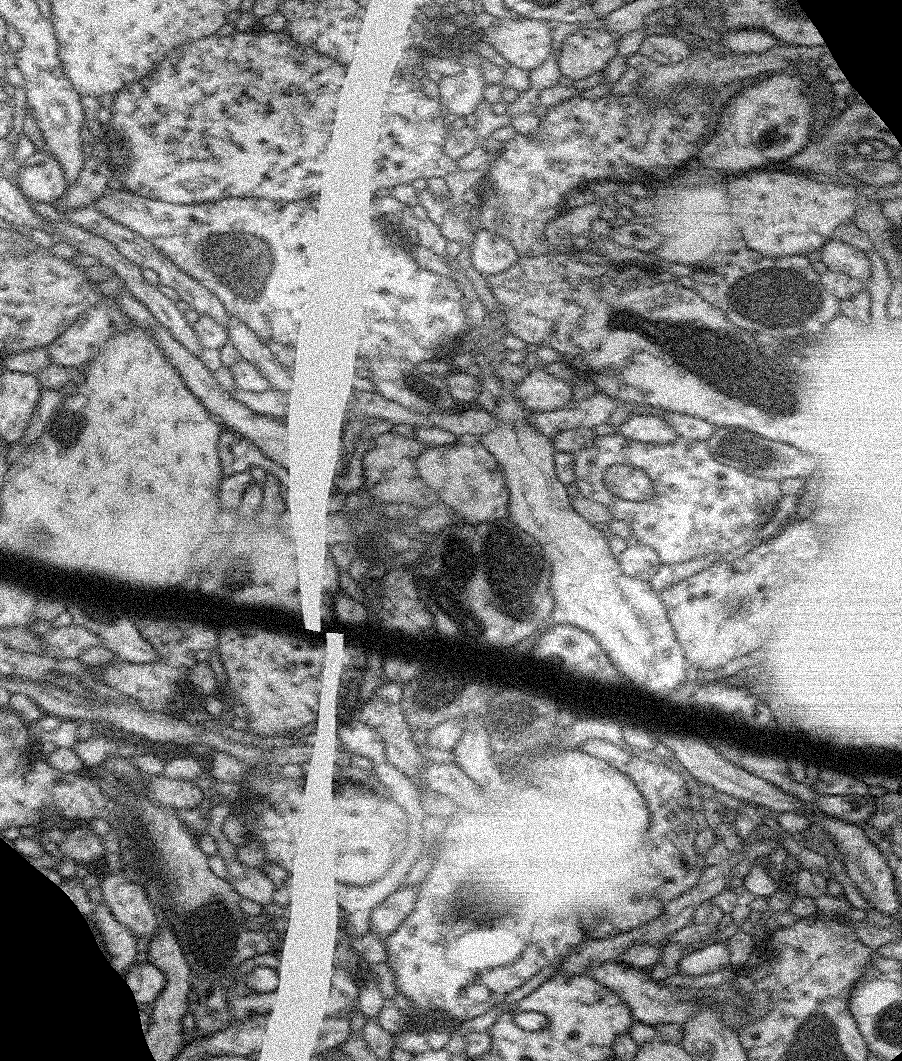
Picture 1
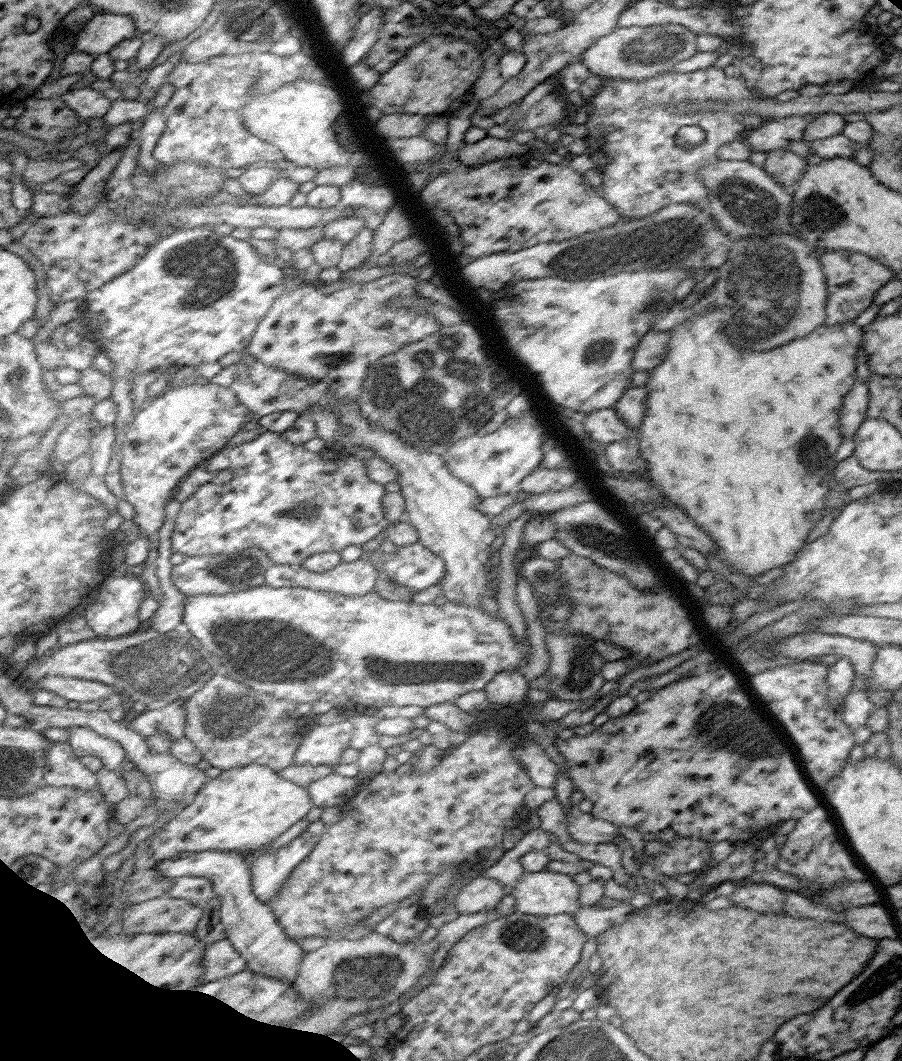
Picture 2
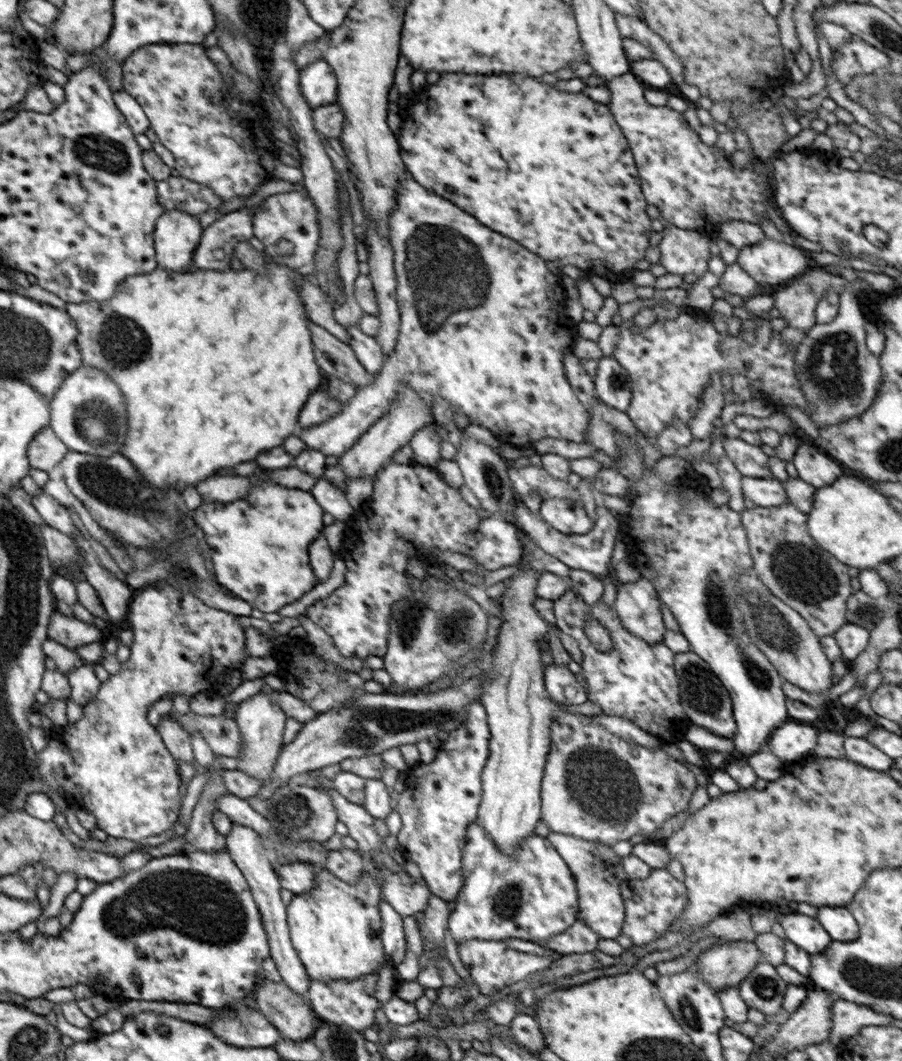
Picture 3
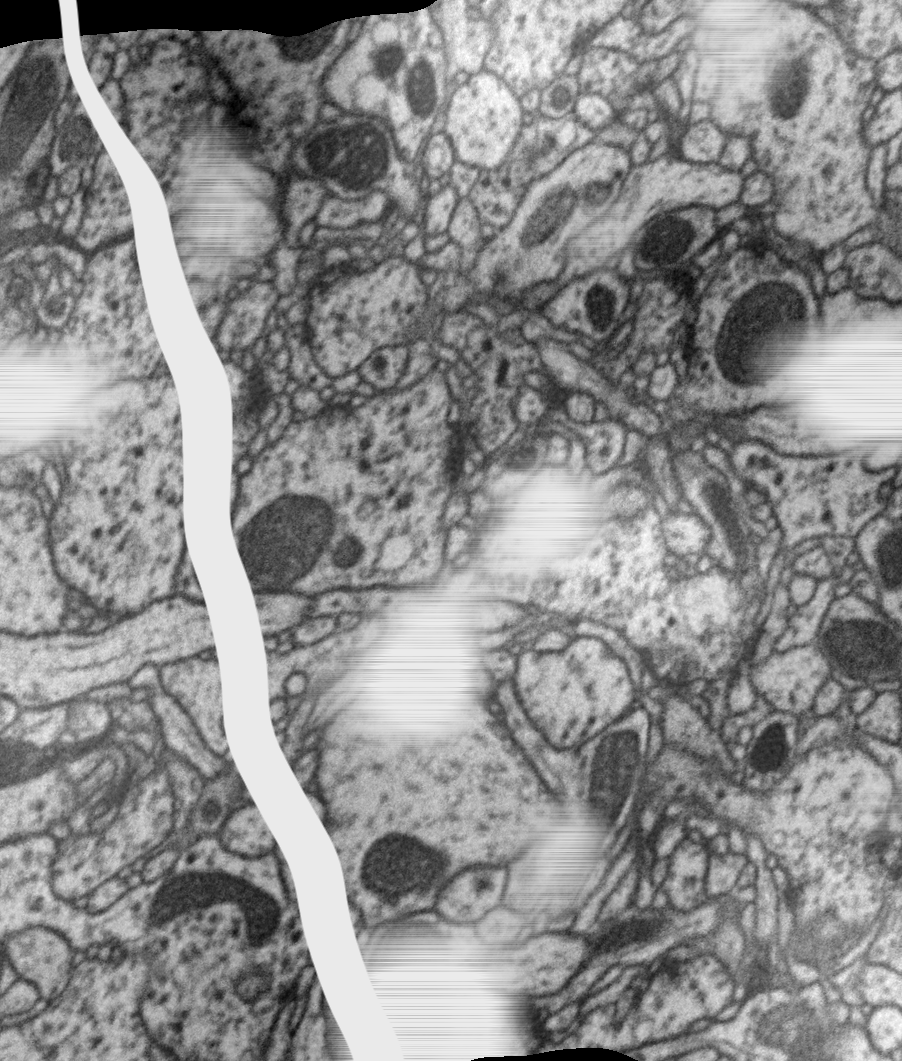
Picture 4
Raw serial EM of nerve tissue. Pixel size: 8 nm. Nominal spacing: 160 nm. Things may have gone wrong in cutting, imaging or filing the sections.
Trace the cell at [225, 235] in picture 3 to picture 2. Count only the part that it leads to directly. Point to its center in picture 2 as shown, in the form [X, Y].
[853, 408]

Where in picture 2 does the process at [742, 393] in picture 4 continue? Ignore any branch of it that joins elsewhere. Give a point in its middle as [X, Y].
[180, 428]

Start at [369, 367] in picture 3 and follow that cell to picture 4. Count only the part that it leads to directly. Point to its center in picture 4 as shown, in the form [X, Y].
[206, 689]

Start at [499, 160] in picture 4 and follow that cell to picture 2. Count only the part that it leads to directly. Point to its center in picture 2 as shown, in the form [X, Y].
[243, 808]

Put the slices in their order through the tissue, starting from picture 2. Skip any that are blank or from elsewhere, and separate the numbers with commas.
2, 1, 3, 4

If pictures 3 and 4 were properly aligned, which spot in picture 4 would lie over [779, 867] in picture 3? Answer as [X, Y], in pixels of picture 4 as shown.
[833, 146]

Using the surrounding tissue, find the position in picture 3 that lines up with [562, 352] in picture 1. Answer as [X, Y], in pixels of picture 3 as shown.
[614, 501]

